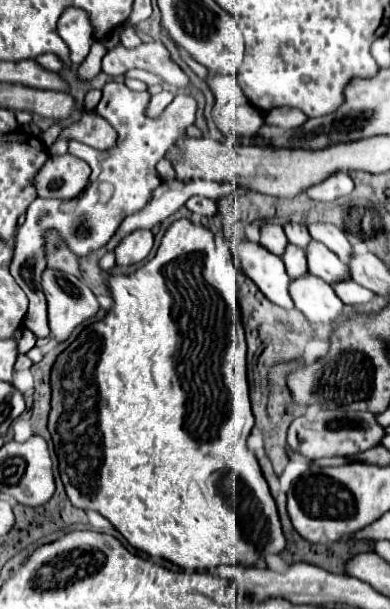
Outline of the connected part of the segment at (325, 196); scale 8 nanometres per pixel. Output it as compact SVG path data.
M338 172L338 174L334 174L334 176L326 178L324 182L308 188L306 194L308 194L312 200L316 200L316 202L334 202L334 200L338 200L338 198L342 198L342 196L352 194L352 190L354 190L352 178L350 178L346 172Z

